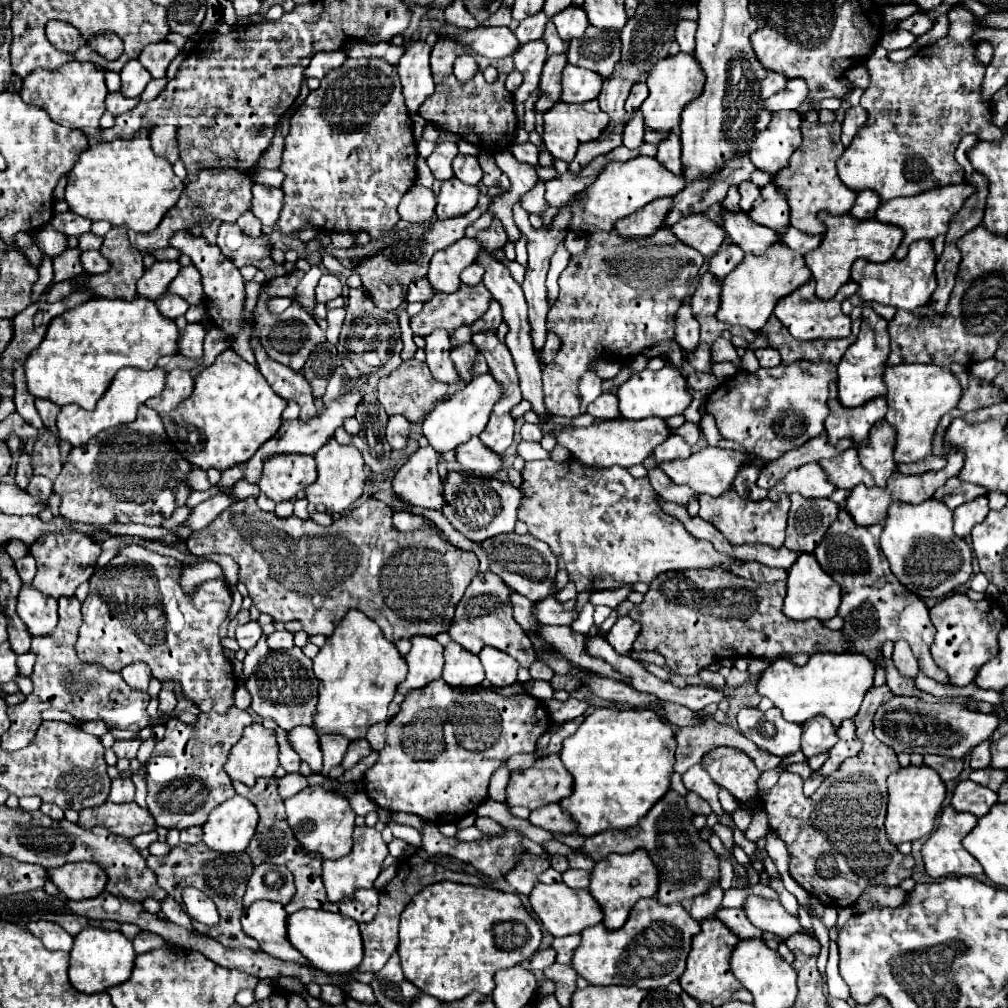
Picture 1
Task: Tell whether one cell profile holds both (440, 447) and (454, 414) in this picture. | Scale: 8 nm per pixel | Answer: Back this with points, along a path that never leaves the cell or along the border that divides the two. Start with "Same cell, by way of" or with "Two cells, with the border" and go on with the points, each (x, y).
Same cell, by way of (442, 431)

